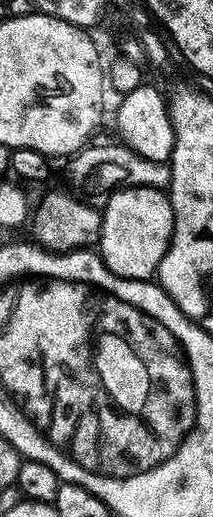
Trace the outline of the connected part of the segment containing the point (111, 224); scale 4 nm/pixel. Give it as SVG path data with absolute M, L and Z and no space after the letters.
M124 187L113 192L105 203L100 240L105 270L111 276L119 275L131 281L149 280L157 272L174 232L174 210L169 194L156 187Z

